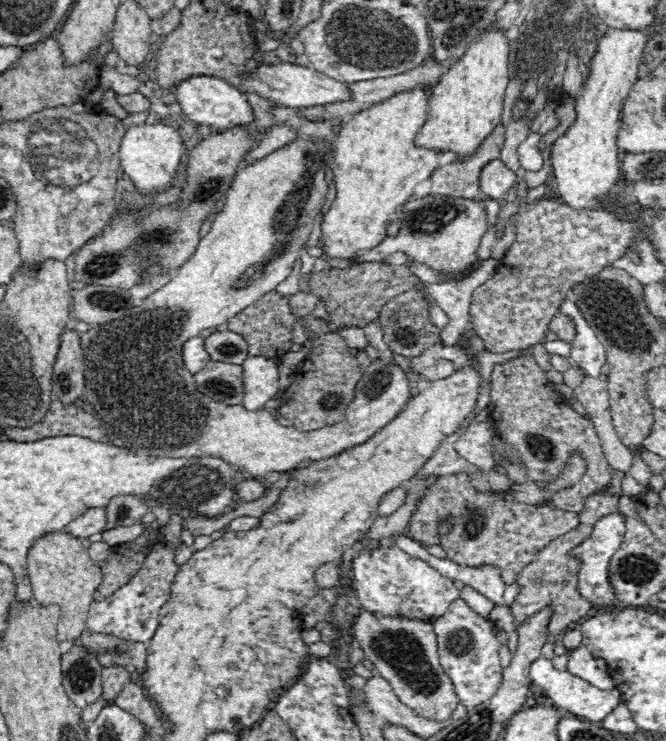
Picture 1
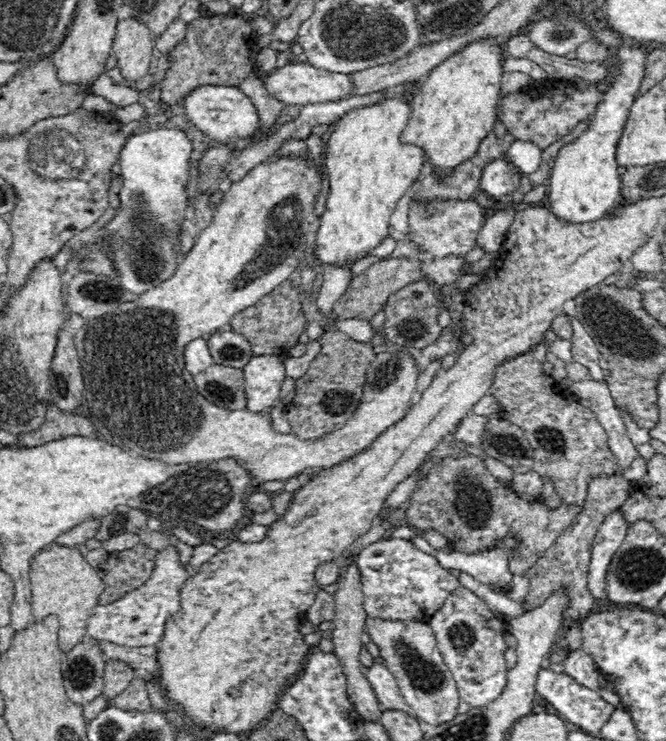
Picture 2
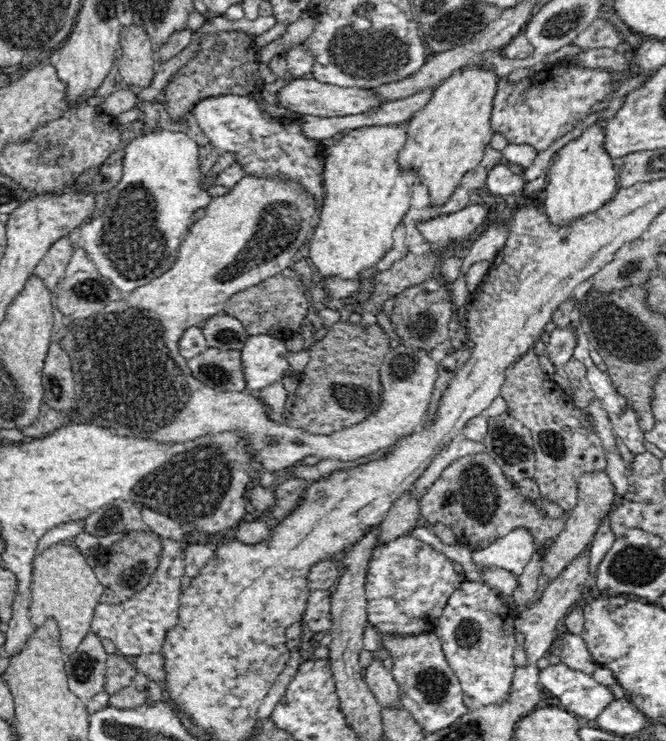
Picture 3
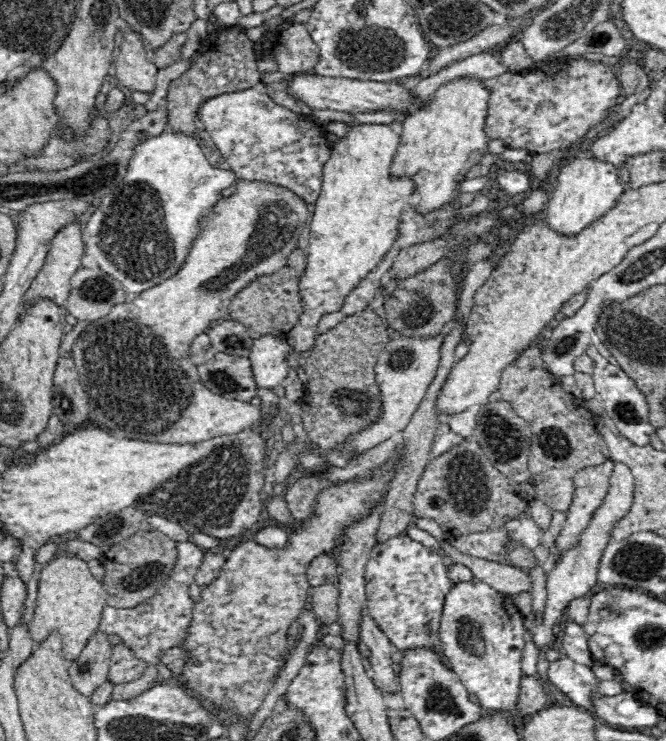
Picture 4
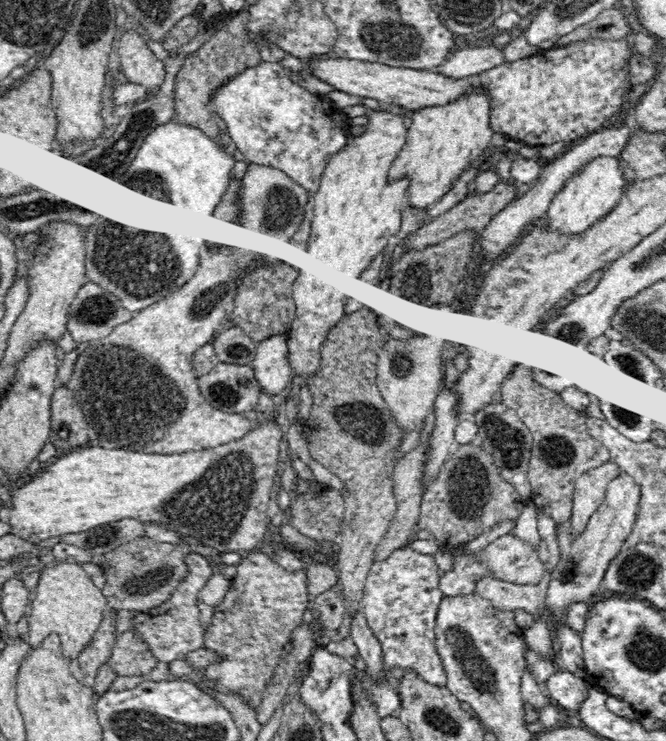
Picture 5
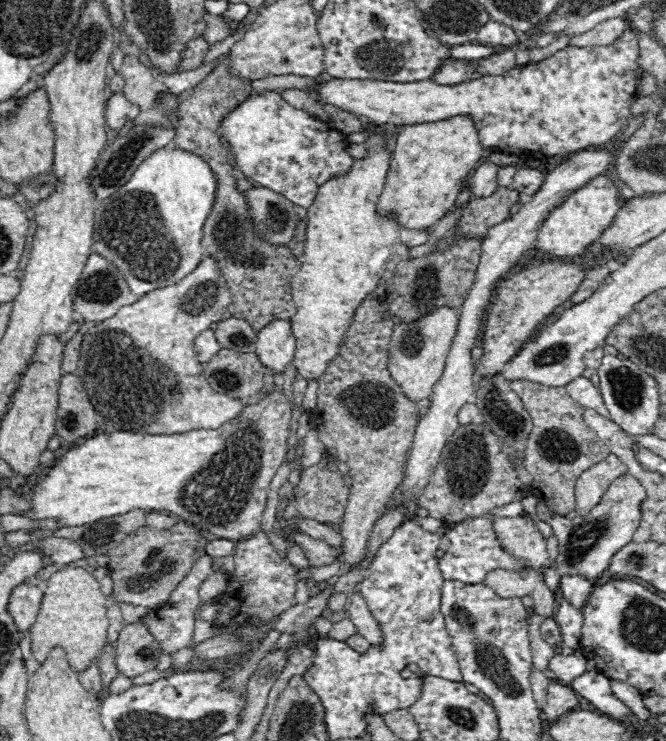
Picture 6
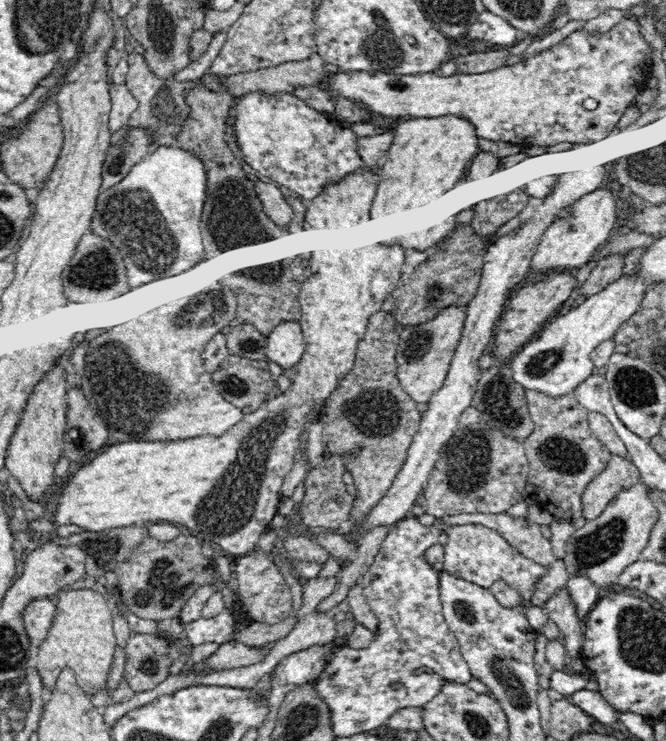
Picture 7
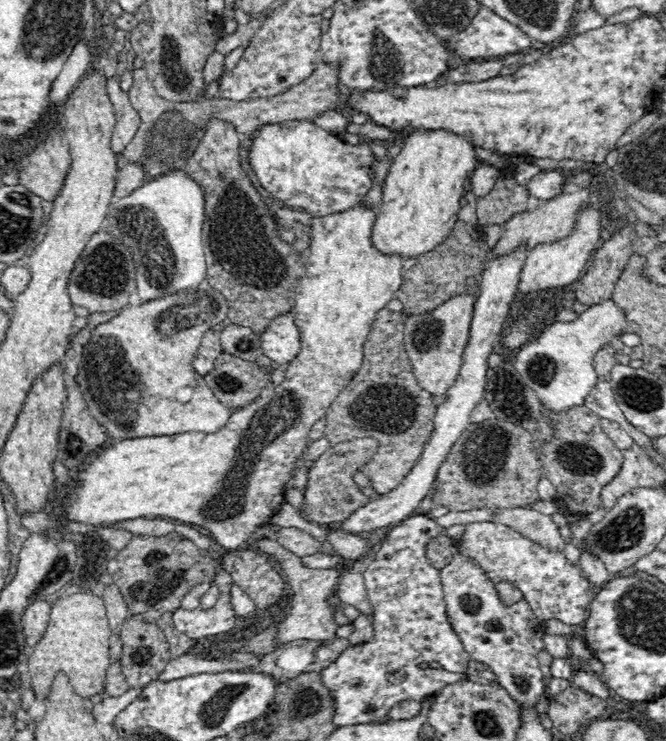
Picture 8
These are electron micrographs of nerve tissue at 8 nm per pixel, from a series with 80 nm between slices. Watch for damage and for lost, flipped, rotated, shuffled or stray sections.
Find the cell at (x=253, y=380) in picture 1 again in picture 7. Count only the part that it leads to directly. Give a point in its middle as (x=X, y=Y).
(x=285, y=347)

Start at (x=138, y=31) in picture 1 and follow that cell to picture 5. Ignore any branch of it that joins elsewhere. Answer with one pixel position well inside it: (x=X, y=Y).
(x=137, y=63)

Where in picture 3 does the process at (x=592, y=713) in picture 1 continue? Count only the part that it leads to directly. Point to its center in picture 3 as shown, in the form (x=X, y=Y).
(x=586, y=697)

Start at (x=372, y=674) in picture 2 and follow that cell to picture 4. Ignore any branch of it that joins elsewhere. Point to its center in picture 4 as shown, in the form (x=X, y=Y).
(x=381, y=647)

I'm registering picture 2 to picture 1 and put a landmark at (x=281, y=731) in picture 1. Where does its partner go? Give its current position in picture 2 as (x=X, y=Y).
(x=290, y=734)

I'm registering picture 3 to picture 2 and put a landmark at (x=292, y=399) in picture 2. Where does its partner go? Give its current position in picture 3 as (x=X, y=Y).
(x=291, y=386)

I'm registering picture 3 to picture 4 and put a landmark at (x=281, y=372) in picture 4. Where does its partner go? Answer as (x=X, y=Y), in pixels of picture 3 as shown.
(x=280, y=365)

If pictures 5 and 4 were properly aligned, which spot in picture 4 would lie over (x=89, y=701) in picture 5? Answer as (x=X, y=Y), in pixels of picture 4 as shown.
(x=92, y=708)

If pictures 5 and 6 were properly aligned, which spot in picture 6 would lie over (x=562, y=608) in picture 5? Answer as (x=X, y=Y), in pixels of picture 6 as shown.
(x=563, y=594)

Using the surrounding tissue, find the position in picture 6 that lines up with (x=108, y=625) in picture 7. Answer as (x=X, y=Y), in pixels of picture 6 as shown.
(x=102, y=611)

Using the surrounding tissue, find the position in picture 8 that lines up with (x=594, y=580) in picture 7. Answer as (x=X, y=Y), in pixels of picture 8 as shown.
(x=603, y=570)

